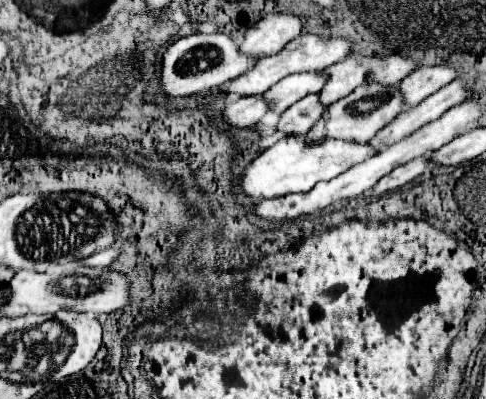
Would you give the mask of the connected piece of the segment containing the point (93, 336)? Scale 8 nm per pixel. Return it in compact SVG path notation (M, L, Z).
M57 313L57 321L73 335L73 347L63 365L59 365L52 374L55 383L85 369L101 347L101 325L95 317L87 313Z

